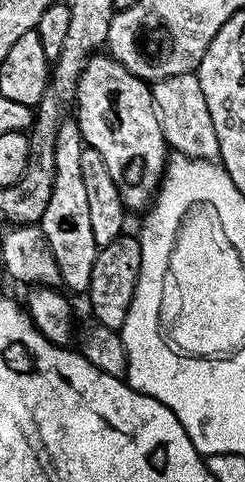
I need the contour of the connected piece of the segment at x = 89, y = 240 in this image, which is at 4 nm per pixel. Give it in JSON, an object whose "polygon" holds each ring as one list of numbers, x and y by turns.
{"polygon":[[66,119,59,127,59,135,55,139,55,187,51,187,51,199,47,202,47,211,43,211,43,219,39,224,51,247,51,255,55,255,55,263,59,263,61,285,70,294,85,295,89,291,91,270,95,267,99,246,91,231,87,186,83,184,83,171,79,168,82,148,81,132,76,120]]}

